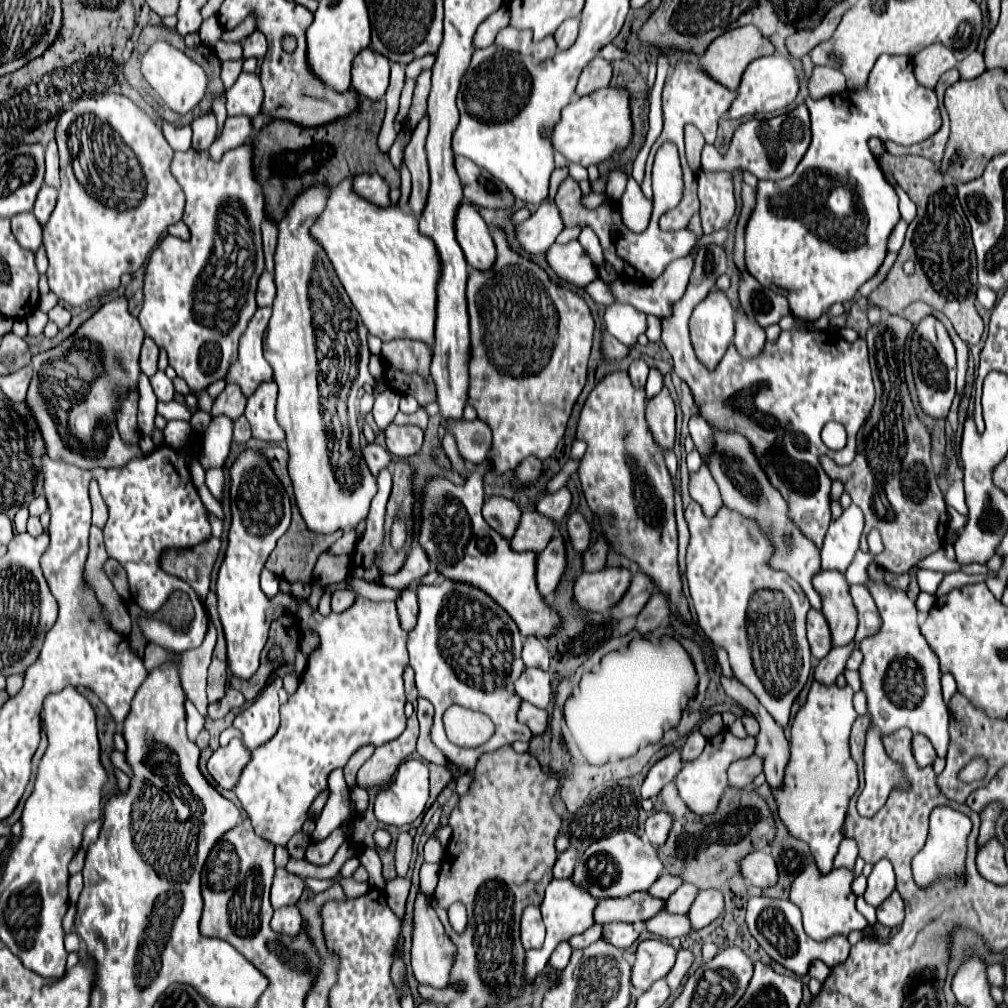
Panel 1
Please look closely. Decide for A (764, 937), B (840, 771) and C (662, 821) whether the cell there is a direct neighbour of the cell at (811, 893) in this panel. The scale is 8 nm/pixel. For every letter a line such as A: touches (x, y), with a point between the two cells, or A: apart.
A: touches (804, 929)
B: touches (820, 869)
C: apart

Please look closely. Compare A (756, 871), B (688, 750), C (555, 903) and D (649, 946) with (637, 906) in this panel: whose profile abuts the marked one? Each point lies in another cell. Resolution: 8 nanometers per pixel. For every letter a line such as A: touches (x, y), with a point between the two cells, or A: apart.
A: apart
B: apart
C: touches (595, 911)
D: apart

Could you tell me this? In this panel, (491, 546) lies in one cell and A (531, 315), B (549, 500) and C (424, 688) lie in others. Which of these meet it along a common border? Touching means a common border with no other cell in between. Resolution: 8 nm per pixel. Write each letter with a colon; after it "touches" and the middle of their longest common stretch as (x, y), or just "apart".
A: touches (491, 463)
B: apart
C: touches (491, 599)

